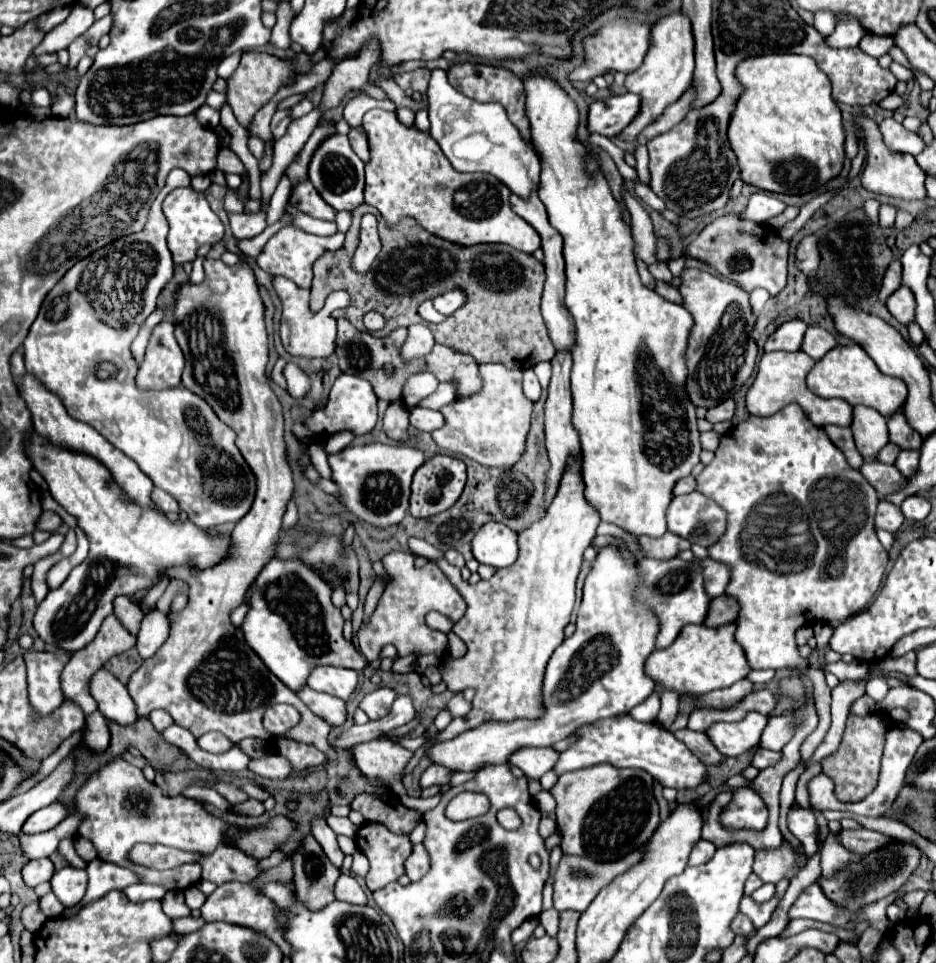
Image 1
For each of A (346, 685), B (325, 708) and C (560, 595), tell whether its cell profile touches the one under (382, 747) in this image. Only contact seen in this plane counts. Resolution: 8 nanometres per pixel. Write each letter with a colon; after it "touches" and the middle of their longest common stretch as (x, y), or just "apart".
A: apart
B: apart
C: touches (406, 765)

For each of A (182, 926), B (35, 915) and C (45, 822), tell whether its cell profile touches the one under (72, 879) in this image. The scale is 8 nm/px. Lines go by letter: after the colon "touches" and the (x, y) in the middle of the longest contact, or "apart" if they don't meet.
A: apart
B: apart
C: apart

